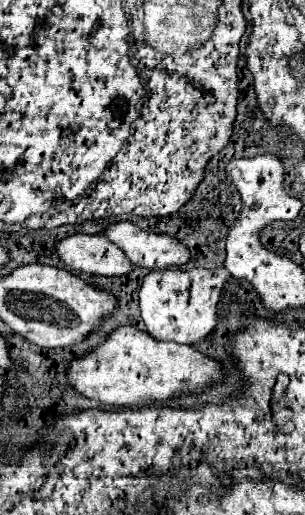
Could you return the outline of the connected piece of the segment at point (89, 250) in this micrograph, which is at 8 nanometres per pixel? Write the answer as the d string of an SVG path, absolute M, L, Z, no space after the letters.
M72 234L56 242L56 256L74 272L98 276L122 276L134 270L128 258L104 236Z

